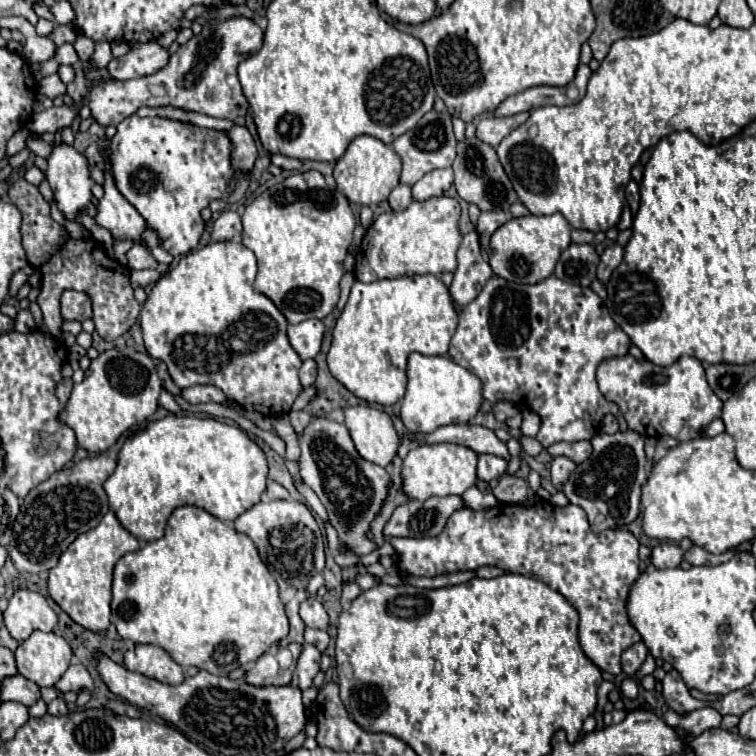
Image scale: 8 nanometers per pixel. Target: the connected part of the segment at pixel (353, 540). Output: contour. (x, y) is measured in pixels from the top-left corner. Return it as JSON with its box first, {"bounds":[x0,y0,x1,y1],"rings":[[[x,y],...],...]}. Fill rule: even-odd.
{"bounds":[298,418,390,554],"rings":[[[324,418],[310,422],[310,426],[300,436],[300,448],[302,456],[298,464],[302,480],[318,494],[318,498],[326,506],[330,524],[338,532],[340,540],[356,554],[374,552],[378,546],[372,540],[364,538],[364,534],[386,500],[390,482],[386,470],[378,468],[376,464],[366,464],[366,460],[362,460],[358,452],[354,452],[354,444],[350,440],[350,434],[346,432],[346,426]]]}

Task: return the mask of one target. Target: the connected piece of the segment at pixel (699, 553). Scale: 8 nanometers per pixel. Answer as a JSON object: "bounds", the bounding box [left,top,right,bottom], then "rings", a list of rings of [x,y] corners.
{"bounds":[684,546,736,566],"rings":[[[692,546],[686,554],[684,554],[684,560],[690,562],[690,564],[704,564],[704,566],[712,566],[712,564],[722,564],[726,560],[730,560],[736,552],[730,550],[726,554],[720,554],[720,556],[712,556],[710,552],[706,552],[704,548],[700,546]]]}

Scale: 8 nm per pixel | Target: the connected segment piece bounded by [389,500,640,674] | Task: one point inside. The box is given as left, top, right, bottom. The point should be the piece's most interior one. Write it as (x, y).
(594, 572)

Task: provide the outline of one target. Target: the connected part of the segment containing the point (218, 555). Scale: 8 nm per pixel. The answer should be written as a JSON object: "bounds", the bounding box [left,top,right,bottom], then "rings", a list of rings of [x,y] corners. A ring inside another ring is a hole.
{"bounds":[110,506,288,676],"rings":[[[198,506],[176,508],[160,540],[148,542],[144,548],[128,552],[116,562],[110,620],[120,638],[160,646],[182,668],[196,666],[218,676],[226,676],[258,660],[272,644],[278,644],[288,634],[288,618],[278,596],[278,584],[258,556],[254,542]]]}

